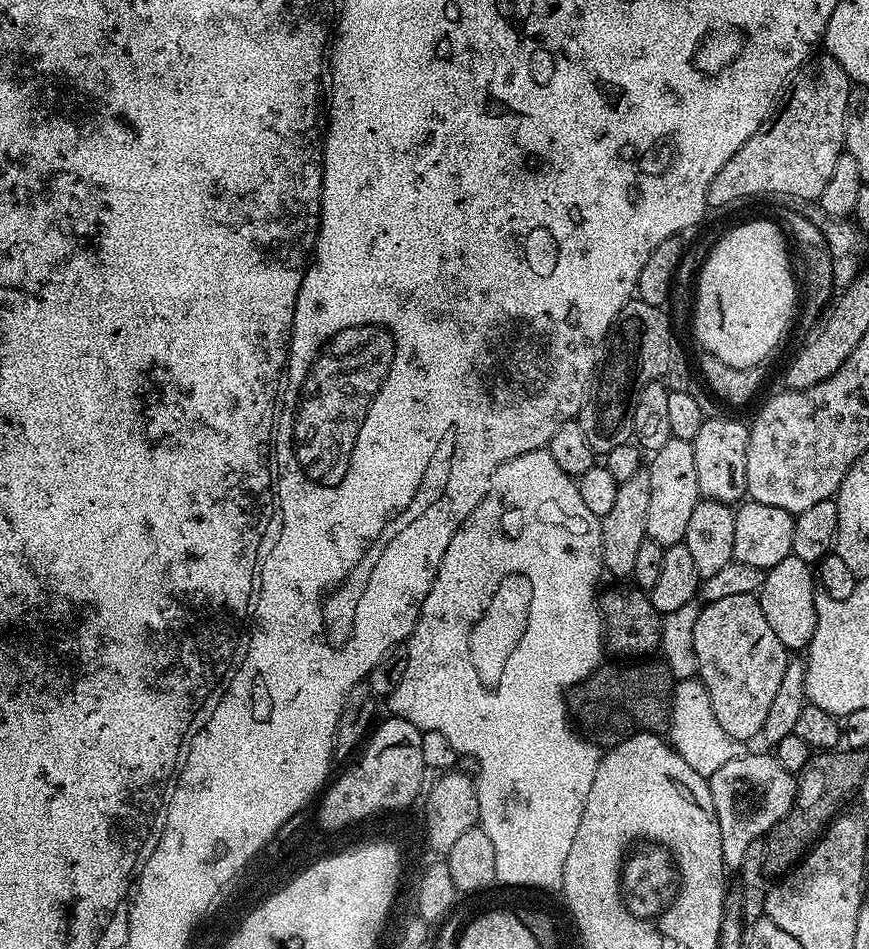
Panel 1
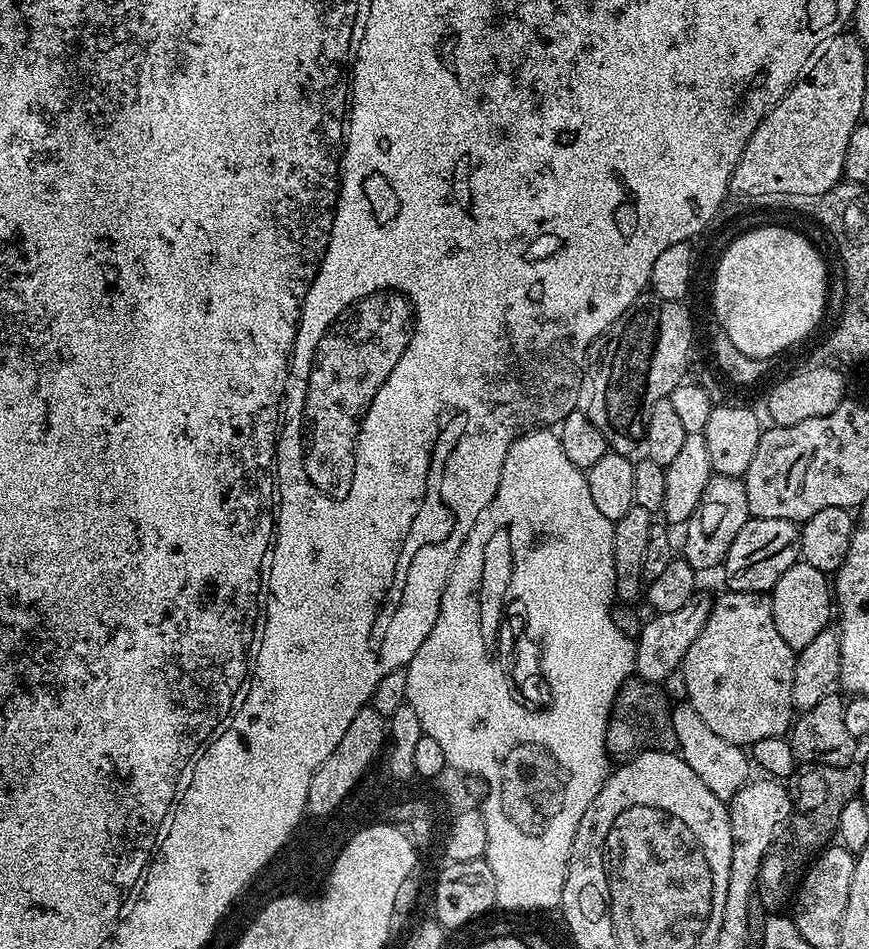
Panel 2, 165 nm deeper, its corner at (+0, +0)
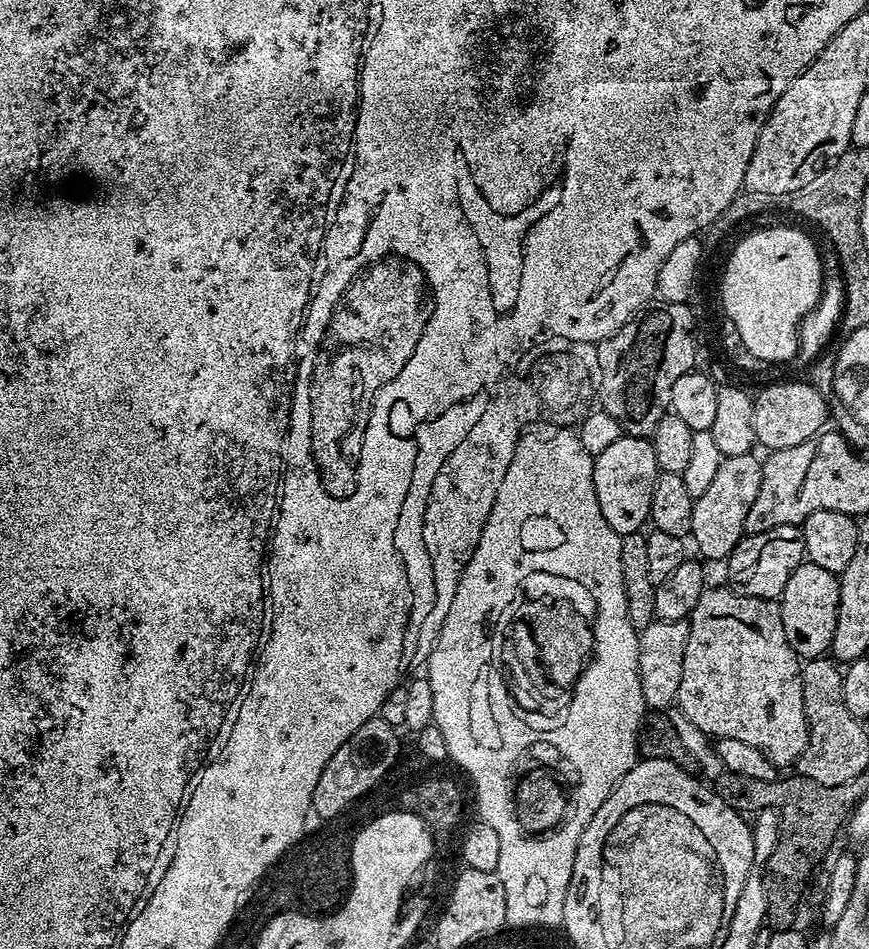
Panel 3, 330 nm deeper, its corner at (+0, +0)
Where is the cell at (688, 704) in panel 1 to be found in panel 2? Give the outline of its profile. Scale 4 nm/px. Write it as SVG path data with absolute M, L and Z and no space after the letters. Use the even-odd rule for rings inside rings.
M687 702L677 703L672 708L672 722L677 736L679 755L687 762L694 774L706 783L711 793L722 801L731 800L733 794L740 789L741 785L747 783L752 774L750 773L752 764L745 749L734 743L726 742L724 738L719 738L718 734L707 726L702 716Z

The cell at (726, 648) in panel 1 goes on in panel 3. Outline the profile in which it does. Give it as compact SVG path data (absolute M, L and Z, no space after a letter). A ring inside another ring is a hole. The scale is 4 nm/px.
M708 586L702 598L698 598L698 606L694 606L687 622L688 641L682 658L682 682L676 695L681 714L709 738L738 738L762 750L777 769L784 770L787 764L788 767L795 765L808 741L808 723L802 702L804 687L800 677L802 660L790 642L786 642L779 603L743 596L727 586Z

